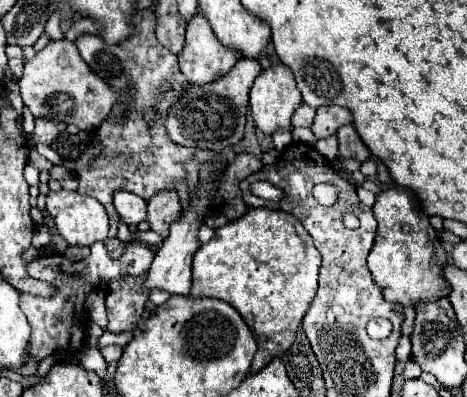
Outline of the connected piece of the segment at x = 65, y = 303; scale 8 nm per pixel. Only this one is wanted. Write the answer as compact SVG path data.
M133 240L125 248L122 258L112 260L108 256L108 250L104 242L96 242L92 246L92 254L82 260L82 262L70 262L62 254L42 254L34 258L28 264L28 274L36 280L44 280L48 284L56 286L56 294L48 298L32 296L26 292L20 292L20 308L28 318L28 324L32 328L30 342L28 342L28 354L36 360L42 362L56 350L66 350L66 352L76 352L84 346L84 336L86 336L86 320L84 320L84 300L90 290L94 290L100 280L114 280L126 274L138 276L150 268L155 253L145 245Z

